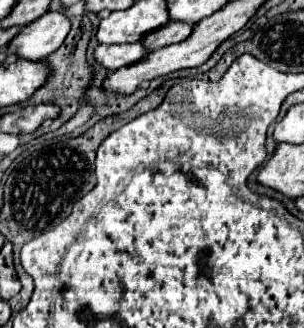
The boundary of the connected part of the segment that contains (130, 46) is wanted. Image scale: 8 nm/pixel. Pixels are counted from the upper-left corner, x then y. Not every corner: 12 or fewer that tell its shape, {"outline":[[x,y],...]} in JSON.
{"outline":[[141,41],[99,45],[95,61],[111,71],[147,55]]}

